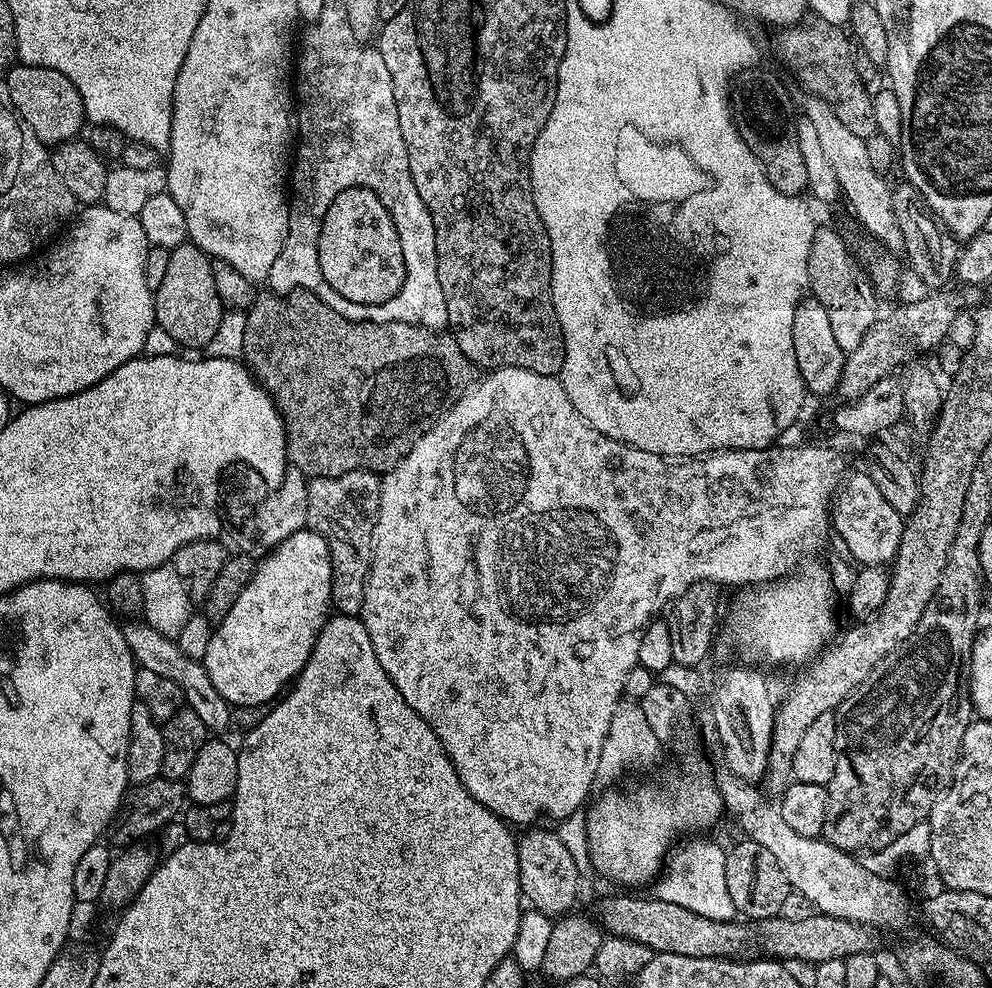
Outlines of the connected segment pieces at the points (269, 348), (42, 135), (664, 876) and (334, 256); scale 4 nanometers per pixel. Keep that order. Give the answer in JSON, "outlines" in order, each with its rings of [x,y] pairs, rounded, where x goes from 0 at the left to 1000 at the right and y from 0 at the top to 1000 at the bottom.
{"outlines":[[[[273,294],[259,299],[251,312],[248,322],[248,350],[245,363],[259,387],[270,397],[270,402],[278,408],[282,421],[286,424],[286,438],[290,444],[290,469],[295,474],[304,476],[304,480],[311,484],[337,484],[354,478],[377,478],[386,480],[394,476],[406,462],[413,460],[413,455],[438,432],[441,425],[452,414],[466,403],[466,399],[476,392],[482,384],[482,373],[479,368],[466,358],[462,346],[451,335],[438,332],[426,332],[409,326],[373,326],[372,324],[354,324],[345,322],[341,314],[333,314],[325,302],[321,302],[311,296],[287,296],[279,298]]],[[[17,64],[7,70],[5,81],[2,81],[3,88],[7,89],[10,95],[10,104],[16,110],[16,116],[45,148],[59,148],[67,142],[82,137],[81,129],[86,129],[85,108],[83,99],[67,79],[67,75],[58,75],[58,71],[50,71],[42,67],[30,67],[29,65]]],[[[712,848],[706,854],[681,860],[672,869],[668,884],[658,894],[658,908],[721,932],[741,930],[744,924],[732,896],[732,866],[733,861],[729,857]]],[[[350,190],[335,202],[321,241],[321,269],[325,269],[325,281],[329,281],[329,285],[333,285],[333,289],[345,298],[345,302],[353,302],[353,306],[384,308],[403,296],[409,270],[405,245],[395,219],[389,209],[385,209],[381,196],[372,190]]]]}

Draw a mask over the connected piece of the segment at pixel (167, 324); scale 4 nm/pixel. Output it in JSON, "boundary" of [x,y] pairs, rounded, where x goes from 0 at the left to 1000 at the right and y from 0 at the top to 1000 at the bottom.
{"boundary":[[[193,245],[180,247],[171,254],[171,265],[163,280],[163,289],[155,297],[157,306],[157,328],[167,334],[175,346],[190,352],[205,353],[216,342],[220,326],[226,321],[227,313],[216,289],[214,263],[205,253]]]}

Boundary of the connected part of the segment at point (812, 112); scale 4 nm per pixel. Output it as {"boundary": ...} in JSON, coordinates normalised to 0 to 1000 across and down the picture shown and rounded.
{"boundary":[[[811,96],[809,120],[821,123],[826,137],[827,147],[833,155],[837,169],[845,180],[848,199],[859,210],[859,215],[872,233],[884,243],[884,248],[890,249],[900,257],[911,255],[911,242],[909,233],[905,233],[905,225],[901,225],[901,209],[899,207],[899,190],[894,186],[892,179],[880,171],[880,166],[873,156],[873,142],[865,140],[845,120],[845,115],[832,101],[824,97]]]}

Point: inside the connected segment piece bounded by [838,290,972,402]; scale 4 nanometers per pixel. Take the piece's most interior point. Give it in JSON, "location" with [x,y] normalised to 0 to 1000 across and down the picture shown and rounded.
{"location":[933,326]}

